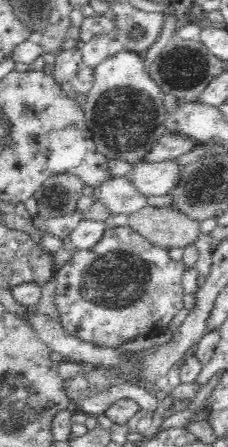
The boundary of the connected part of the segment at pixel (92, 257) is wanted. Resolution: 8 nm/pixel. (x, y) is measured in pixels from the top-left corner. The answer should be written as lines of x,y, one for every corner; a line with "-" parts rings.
129,225
106,228
103,231
102,237
98,240
98,243
95,243
90,249
75,249
72,252
72,257
70,257
70,259
60,267
60,271
56,273
54,305
56,305
56,311
58,311
58,321
60,321
60,325
68,335
73,335
80,342
93,343
98,347
119,348
122,346
122,343
128,343
130,339
136,339
136,337
140,337
140,335
144,336
148,334
155,324
171,320
172,317
183,308
182,297
184,294
182,277
185,270
186,267
183,261
174,261
169,256
169,250
152,245
144,236
130,228

